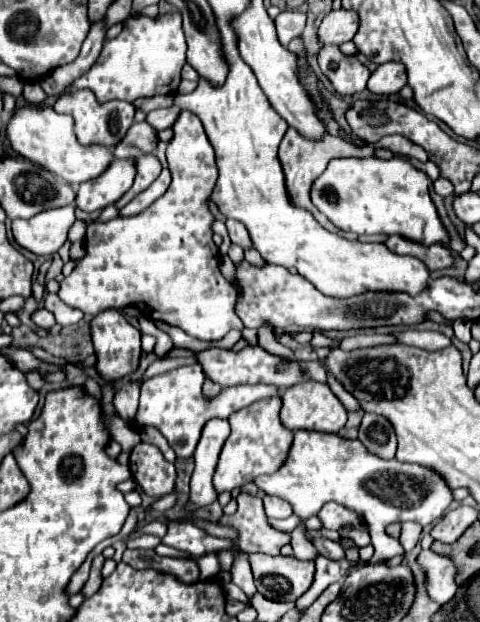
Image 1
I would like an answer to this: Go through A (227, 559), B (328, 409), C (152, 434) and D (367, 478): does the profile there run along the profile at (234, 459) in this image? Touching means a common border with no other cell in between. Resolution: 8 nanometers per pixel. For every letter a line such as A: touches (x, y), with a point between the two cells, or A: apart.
A: apart
B: touches (279, 416)
C: apart
D: touches (282, 463)

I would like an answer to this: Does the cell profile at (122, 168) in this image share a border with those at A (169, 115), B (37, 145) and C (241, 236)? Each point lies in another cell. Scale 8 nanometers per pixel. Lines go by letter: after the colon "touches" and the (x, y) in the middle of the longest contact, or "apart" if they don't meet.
A: apart
B: touches (97, 176)
C: apart

